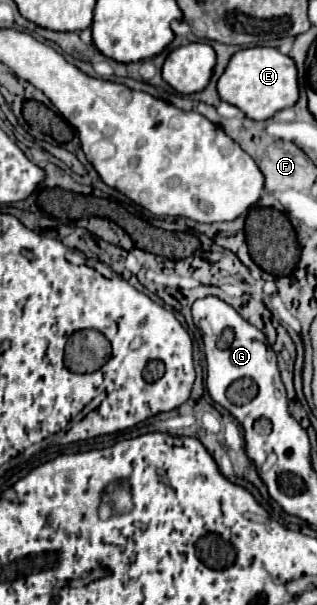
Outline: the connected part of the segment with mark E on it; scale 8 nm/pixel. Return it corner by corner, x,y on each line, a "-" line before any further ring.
267,46
245,48
231,56
223,76
217,82
217,92
221,100
241,108
251,120
269,120
279,110
297,104
299,100
297,66
293,58
281,54
277,48
267,48

